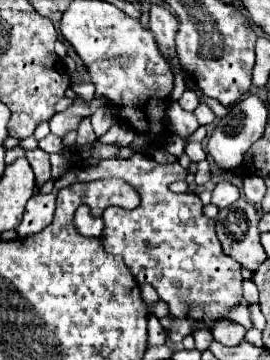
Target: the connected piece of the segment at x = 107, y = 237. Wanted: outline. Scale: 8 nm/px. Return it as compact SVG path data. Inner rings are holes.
M133 154L131 158L99 158L97 164L87 164L87 166L71 166L61 178L55 180L55 188L51 194L45 196L33 196L27 206L25 206L25 214L23 220L17 228L19 236L31 236L41 232L45 226L49 226L49 216L53 216L55 212L55 198L57 192L73 182L89 182L89 180L99 180L105 176L115 176L125 180L129 186L133 186L139 196L141 196L141 204L135 210L125 210L121 206L109 206L103 210L103 236L101 236L101 244L109 254L121 254L123 260L127 262L129 270L133 272L135 280L139 284L149 282L153 284L153 288L157 290L157 294L161 296L161 300L165 300L169 304L169 312L171 316L175 316L177 328L169 328L169 340L171 342L181 342L187 334L191 334L193 330L197 330L199 326L207 326L211 328L217 320L227 318L227 310L239 304L241 298L241 264L237 264L233 258L225 256L217 234L215 234L215 220L207 218L203 214L203 206L197 194L173 194L169 190L169 182L177 182L177 180L185 180L185 168L179 166L179 162L173 164L159 164L155 160L151 160L145 154Z

